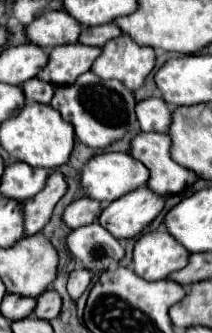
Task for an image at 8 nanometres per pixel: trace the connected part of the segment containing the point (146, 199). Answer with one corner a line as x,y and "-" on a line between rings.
142,186
110,202
102,210
98,222
118,240
136,238
144,226
158,216
162,206
164,198

